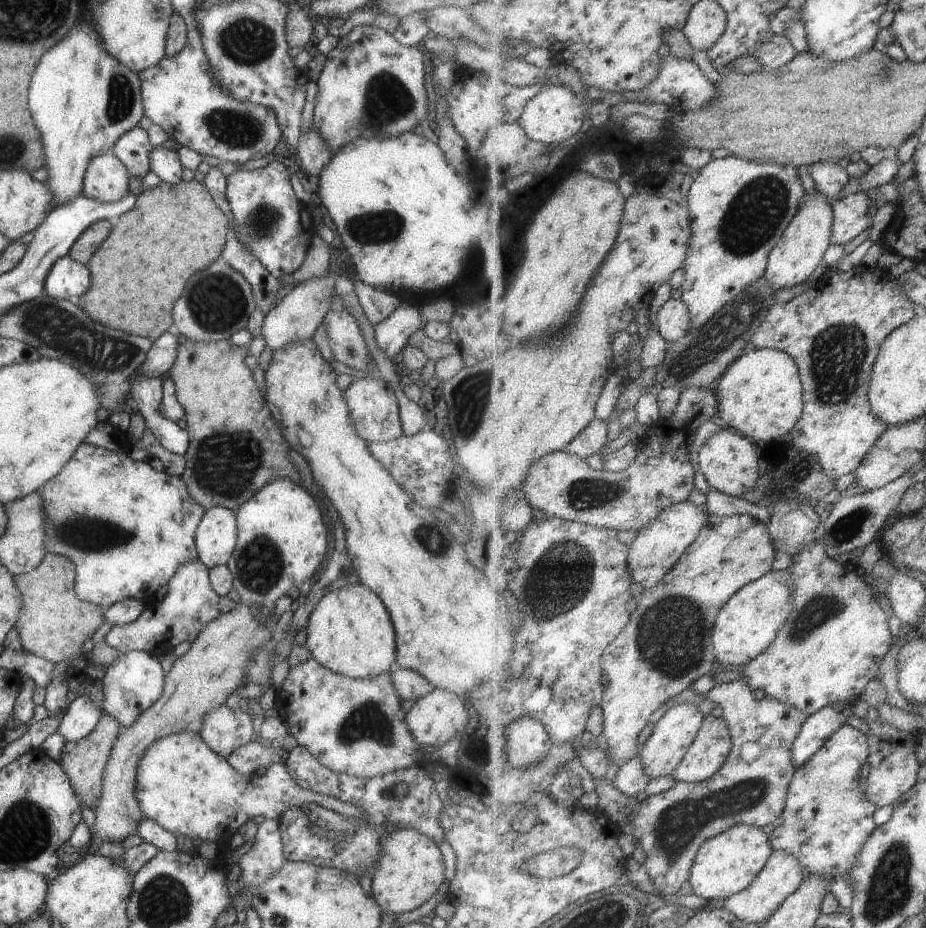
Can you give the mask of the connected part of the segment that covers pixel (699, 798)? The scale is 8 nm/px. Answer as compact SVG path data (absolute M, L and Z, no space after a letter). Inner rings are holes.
M741 680L717 686L711 692L711 700L722 708L722 717L732 734L732 751L724 768L710 780L678 782L662 794L646 794L633 818L632 835L645 853L644 865L654 888L664 898L677 895L683 884L690 881L693 864L707 840L739 824L762 828L782 817L796 775L793 744L809 718L799 708L758 695ZM747 742L760 746L759 756L752 762L741 756Z

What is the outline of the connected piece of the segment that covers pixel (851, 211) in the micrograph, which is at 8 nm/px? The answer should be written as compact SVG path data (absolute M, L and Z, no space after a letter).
M866 191L850 194L833 202L835 223L833 224L832 245L847 244L855 240L867 228L871 229L878 207L879 203L869 198Z

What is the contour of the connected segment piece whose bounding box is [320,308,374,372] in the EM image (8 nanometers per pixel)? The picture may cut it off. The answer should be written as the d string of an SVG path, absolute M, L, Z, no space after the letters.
M344 310L325 312L324 324L326 338L334 361L361 372L374 371L369 364L368 351L362 338L360 326L352 315Z

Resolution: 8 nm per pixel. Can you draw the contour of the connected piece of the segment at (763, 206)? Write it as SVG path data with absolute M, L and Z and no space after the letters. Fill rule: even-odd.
M728 155L709 162L695 178L688 201L693 237L684 263L685 281L680 297L688 305L694 329L708 324L725 304L740 298L743 290L764 277L773 248L777 247L789 224L796 219L807 196L798 169L795 165L776 161L744 160Z

